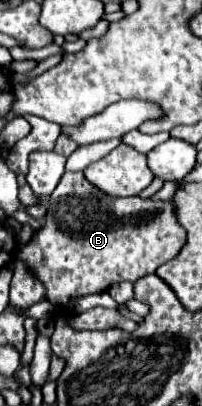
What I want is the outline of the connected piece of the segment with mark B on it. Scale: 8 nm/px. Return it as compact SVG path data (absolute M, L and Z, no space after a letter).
M66 171L58 187L46 203L44 225L32 235L26 245L18 247L16 259L20 259L26 269L46 287L46 299L56 307L66 307L74 297L102 293L110 285L120 281L136 281L148 273L154 273L162 263L174 259L178 251L186 245L186 231L178 225L176 207L172 199L152 201L140 197L110 197L90 185L82 171Z

